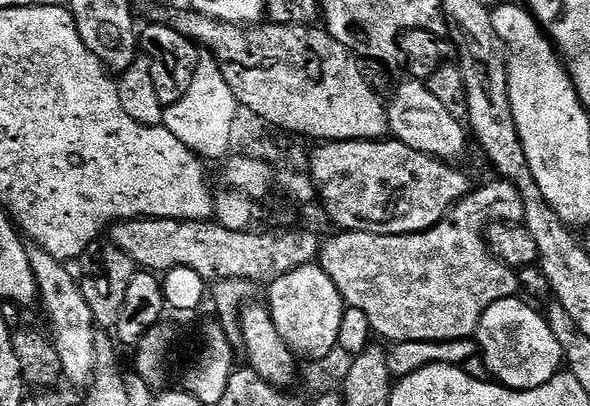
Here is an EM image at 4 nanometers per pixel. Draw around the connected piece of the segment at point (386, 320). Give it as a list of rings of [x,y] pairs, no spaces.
[[[493,179],[490,185],[485,185],[482,189],[474,188],[469,196],[462,197],[456,205],[449,211],[446,220],[440,221],[435,227],[428,229],[426,233],[408,233],[407,235],[375,235],[374,233],[350,233],[348,231],[338,232],[338,237],[333,237],[330,241],[326,240],[322,244],[319,254],[319,264],[323,271],[334,280],[335,285],[341,292],[342,299],[346,306],[350,309],[358,309],[363,311],[363,315],[367,315],[367,319],[371,323],[374,334],[378,338],[384,339],[386,342],[395,341],[458,341],[464,337],[472,338],[476,334],[479,327],[479,319],[483,319],[483,311],[487,311],[487,307],[491,307],[491,303],[499,303],[499,299],[507,299],[508,297],[516,297],[519,293],[519,277],[514,270],[510,269],[489,249],[489,244],[485,241],[485,230],[493,224],[494,221],[511,221],[521,223],[525,220],[525,208],[523,207],[523,199],[519,195],[517,188],[509,181]]]

